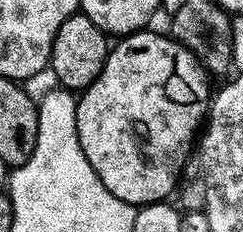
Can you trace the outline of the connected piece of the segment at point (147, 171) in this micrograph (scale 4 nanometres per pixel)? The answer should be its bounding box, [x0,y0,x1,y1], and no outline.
[75,31,213,206]

